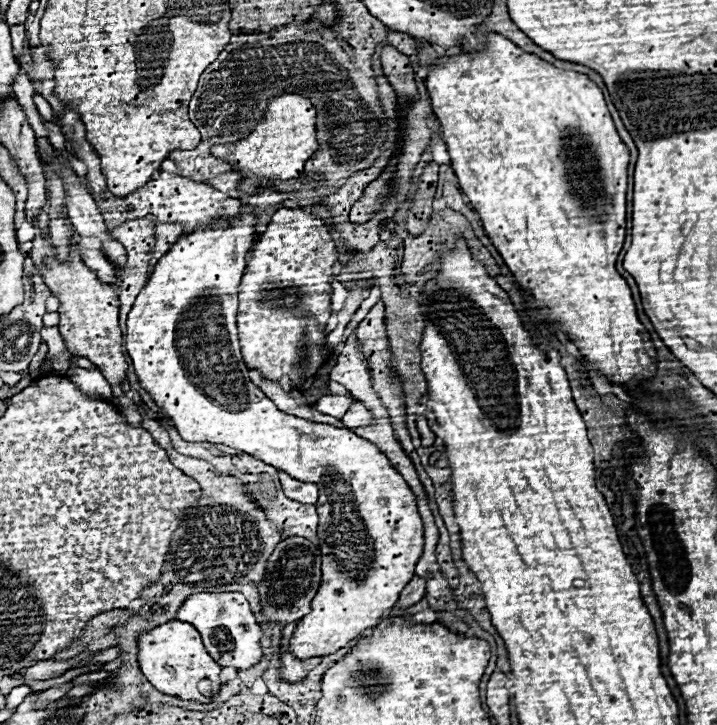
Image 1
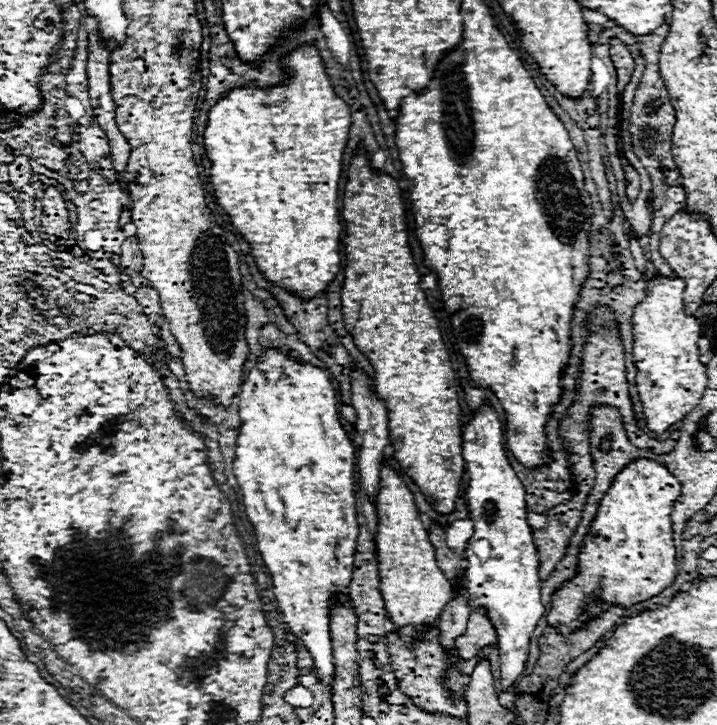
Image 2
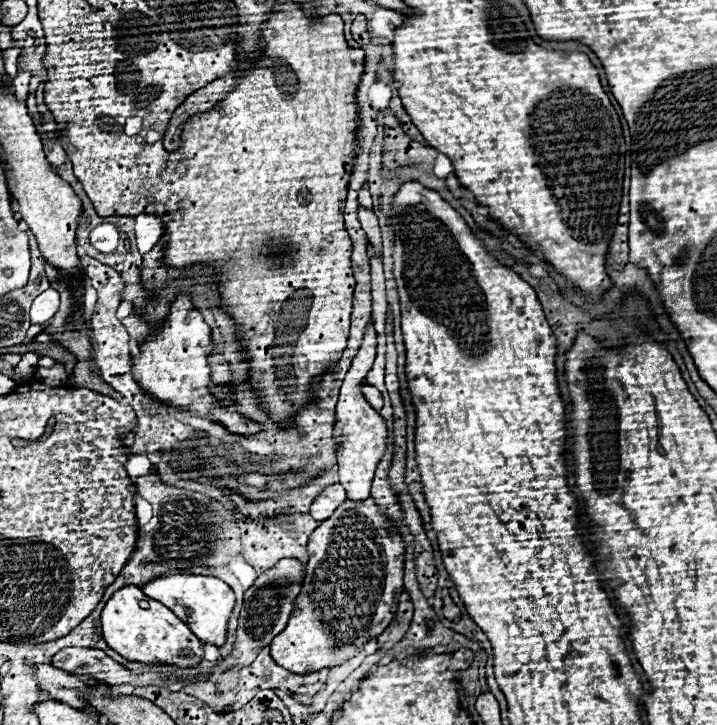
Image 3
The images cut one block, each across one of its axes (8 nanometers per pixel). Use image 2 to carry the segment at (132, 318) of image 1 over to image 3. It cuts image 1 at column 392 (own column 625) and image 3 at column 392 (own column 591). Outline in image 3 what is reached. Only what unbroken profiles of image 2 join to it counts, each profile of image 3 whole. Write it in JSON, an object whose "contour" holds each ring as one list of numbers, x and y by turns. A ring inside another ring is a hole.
{"contour":[[372,498,364,502,346,500,328,520,324,520,308,540,308,566,302,582,302,590,294,600,294,610,286,628,272,640,270,656,274,662,292,674,310,674,322,668,340,666,346,660,354,658,368,640,378,638,380,632,388,628,394,618,396,606,392,606,402,586,402,568,404,568,404,548,402,536,396,528,382,516]]}

